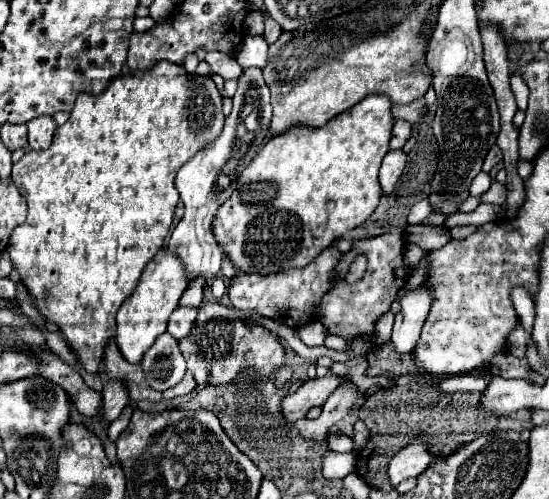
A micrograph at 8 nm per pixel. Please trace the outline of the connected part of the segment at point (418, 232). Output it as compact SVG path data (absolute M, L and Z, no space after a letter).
M409 225L405 233L407 241L419 245L423 251L425 247L443 247L451 239L439 225Z

